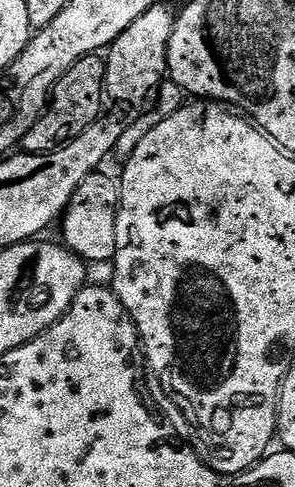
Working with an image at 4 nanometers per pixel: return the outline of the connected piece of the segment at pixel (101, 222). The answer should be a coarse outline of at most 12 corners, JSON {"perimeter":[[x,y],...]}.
{"perimeter":[[92,173],[60,218],[82,261],[117,253],[119,185]]}

